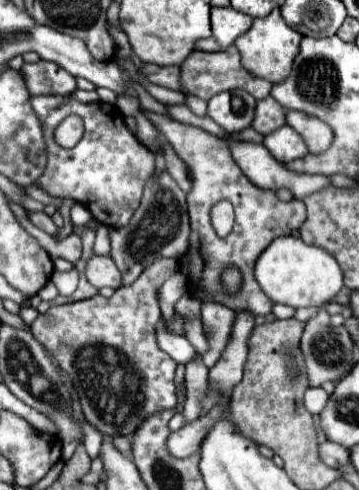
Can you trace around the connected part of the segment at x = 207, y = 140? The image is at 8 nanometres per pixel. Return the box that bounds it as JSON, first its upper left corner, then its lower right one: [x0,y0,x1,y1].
[142,108,306,314]

